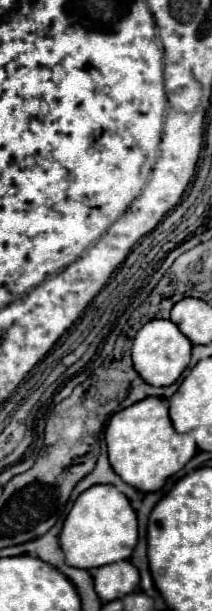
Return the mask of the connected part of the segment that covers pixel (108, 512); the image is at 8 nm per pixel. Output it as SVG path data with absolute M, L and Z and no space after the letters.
M89 487L89 491L83 491L77 497L69 511L59 543L65 553L65 563L77 569L95 569L129 559L137 545L137 537L137 515L125 495L121 495L115 487Z

